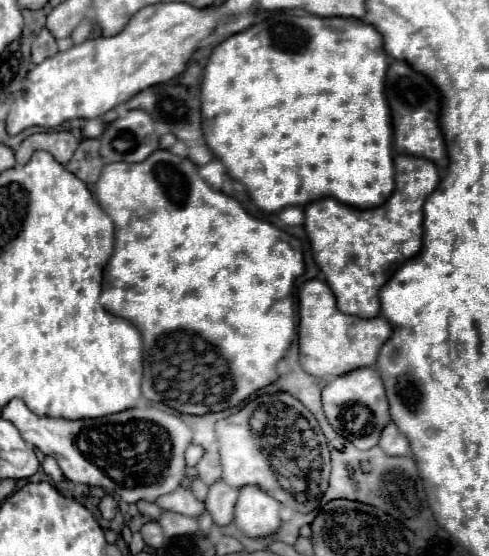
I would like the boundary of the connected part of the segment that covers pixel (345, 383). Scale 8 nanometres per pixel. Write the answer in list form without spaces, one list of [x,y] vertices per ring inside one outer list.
[[[363,367],[335,379],[323,389],[321,399],[331,427],[337,433],[341,433],[345,439],[349,439],[357,449],[363,449],[363,451],[377,445],[383,427],[391,421],[385,387],[375,367]]]

